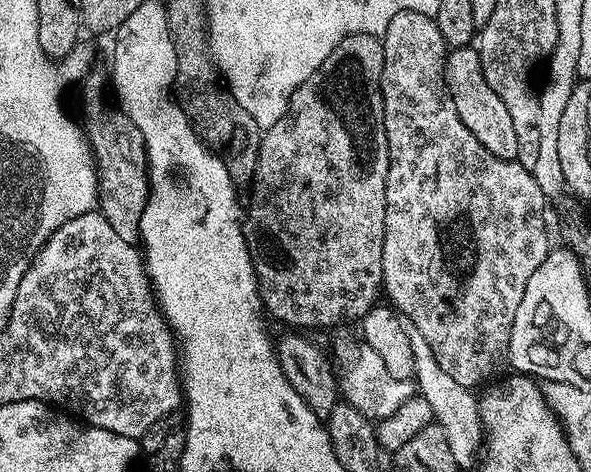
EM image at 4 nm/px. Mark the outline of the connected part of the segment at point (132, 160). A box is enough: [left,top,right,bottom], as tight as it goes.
[82,69,148,244]

